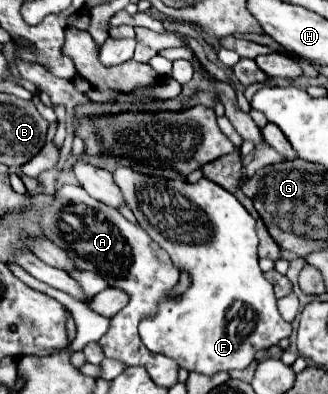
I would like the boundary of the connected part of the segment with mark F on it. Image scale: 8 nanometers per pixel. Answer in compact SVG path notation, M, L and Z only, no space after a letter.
M117 168L113 178L117 180L117 186L121 188L139 226L171 256L179 270L187 270L191 274L193 282L191 288L175 302L163 302L153 318L145 318L141 322L139 336L151 352L173 358L179 368L185 368L187 372L201 372L209 376L221 370L243 370L255 360L259 350L279 344L279 340L291 336L291 324L279 316L273 286L265 280L259 268L259 238L255 232L255 218L231 192L207 178L201 178L197 184L187 184L181 178L159 180L143 176L131 168Z

